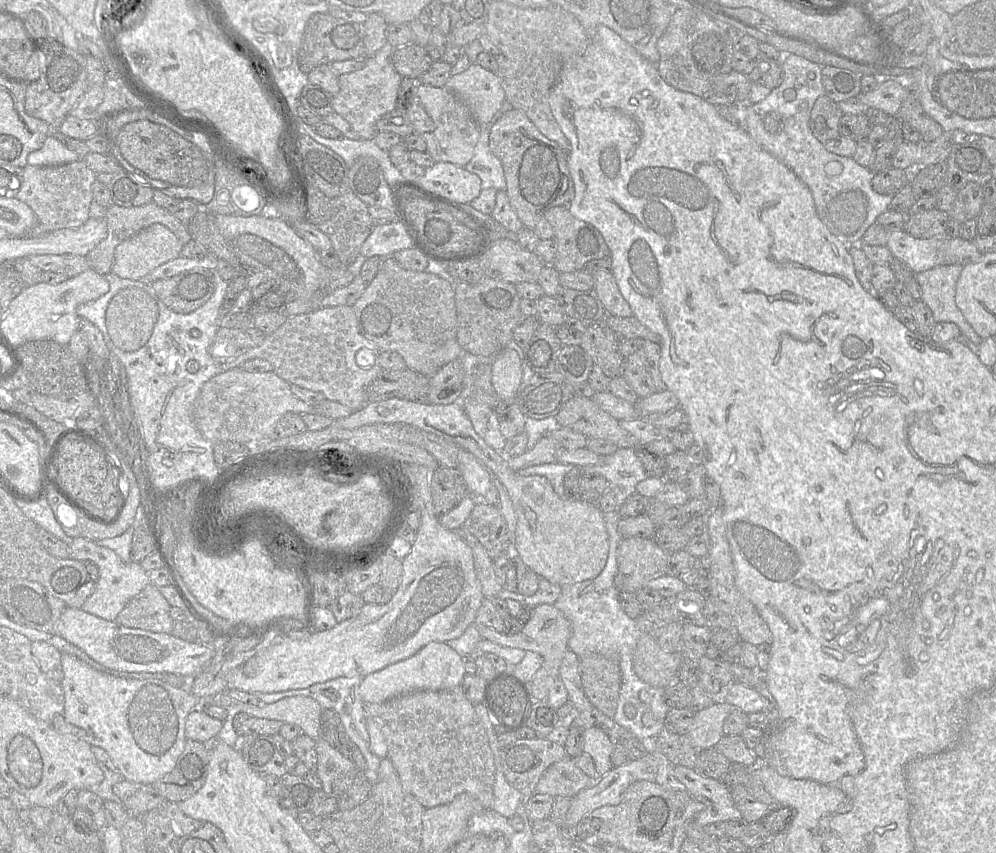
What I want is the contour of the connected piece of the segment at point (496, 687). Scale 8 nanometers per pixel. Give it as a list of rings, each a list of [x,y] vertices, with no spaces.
[[[497,675],[489,681],[484,704],[491,721],[497,717],[509,730],[520,727],[529,716],[524,689],[512,677]]]

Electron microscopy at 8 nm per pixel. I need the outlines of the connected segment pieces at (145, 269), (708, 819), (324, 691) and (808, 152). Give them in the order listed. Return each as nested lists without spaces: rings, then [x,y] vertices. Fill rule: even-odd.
[[[153,224],[115,248],[111,273],[124,279],[141,280],[158,266],[178,258],[182,247],[167,227]]]
[[[681,765],[674,766],[673,770],[674,776],[685,786],[687,792],[705,805],[693,820],[699,826],[742,818],[731,798],[730,788],[722,780],[703,777],[694,769]]]
[[[364,676],[338,677],[322,683],[313,684],[307,688],[286,690],[274,693],[253,693],[260,702],[264,704],[272,704],[285,697],[291,696],[308,696],[316,700],[322,709],[332,709],[336,711],[341,719],[343,729],[348,737],[357,745],[365,759],[364,776],[373,784],[377,780],[377,772],[381,759],[374,755],[369,748],[369,733],[367,730],[367,722],[363,710],[363,701],[359,694],[359,686]]]
[[[786,54],[783,56],[781,60],[781,68],[783,71],[783,80],[781,84],[772,89],[769,93],[769,95],[763,99],[762,101],[758,103],[747,103],[747,104],[730,104],[730,105],[737,105],[738,106],[738,119],[739,119],[739,128],[742,128],[762,149],[770,153],[772,156],[774,156],[776,159],[778,159],[780,162],[785,164],[789,169],[791,169],[795,175],[809,188],[811,191],[816,212],[823,222],[823,224],[827,227],[827,229],[834,235],[836,236],[839,240],[844,242],[847,245],[857,245],[862,241],[862,237],[865,233],[865,231],[871,226],[872,224],[876,223],[877,217],[883,213],[884,211],[888,210],[890,208],[890,203],[892,200],[893,195],[883,195],[879,194],[874,191],[871,185],[871,180],[874,175],[874,173],[868,168],[868,167],[863,167],[859,165],[852,157],[844,157],[840,156],[834,153],[831,153],[827,151],[824,147],[824,144],[820,142],[812,133],[810,126],[809,126],[809,118],[810,118],[810,111],[815,103],[815,101],[824,94],[824,88],[822,85],[821,81],[821,65],[809,61],[804,57],[801,57],[796,54]],[[770,112],[775,112],[778,114],[778,116],[782,120],[782,129],[780,132],[776,134],[769,133],[765,127],[764,127],[764,122],[763,119],[764,117],[770,113]]]

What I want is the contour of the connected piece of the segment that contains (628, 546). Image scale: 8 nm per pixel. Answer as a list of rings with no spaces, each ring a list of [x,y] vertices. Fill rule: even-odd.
[[[623,538],[617,550],[617,590],[638,592],[649,581],[666,575],[669,555],[653,538]]]

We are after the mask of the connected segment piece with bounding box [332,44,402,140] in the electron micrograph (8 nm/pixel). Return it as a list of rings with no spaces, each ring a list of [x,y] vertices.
[[[386,44],[367,58],[361,69],[338,76],[339,91],[333,95],[333,111],[342,116],[362,140],[373,139],[377,133],[377,121],[397,107],[402,77],[393,68],[391,62],[393,50],[393,47]]]

